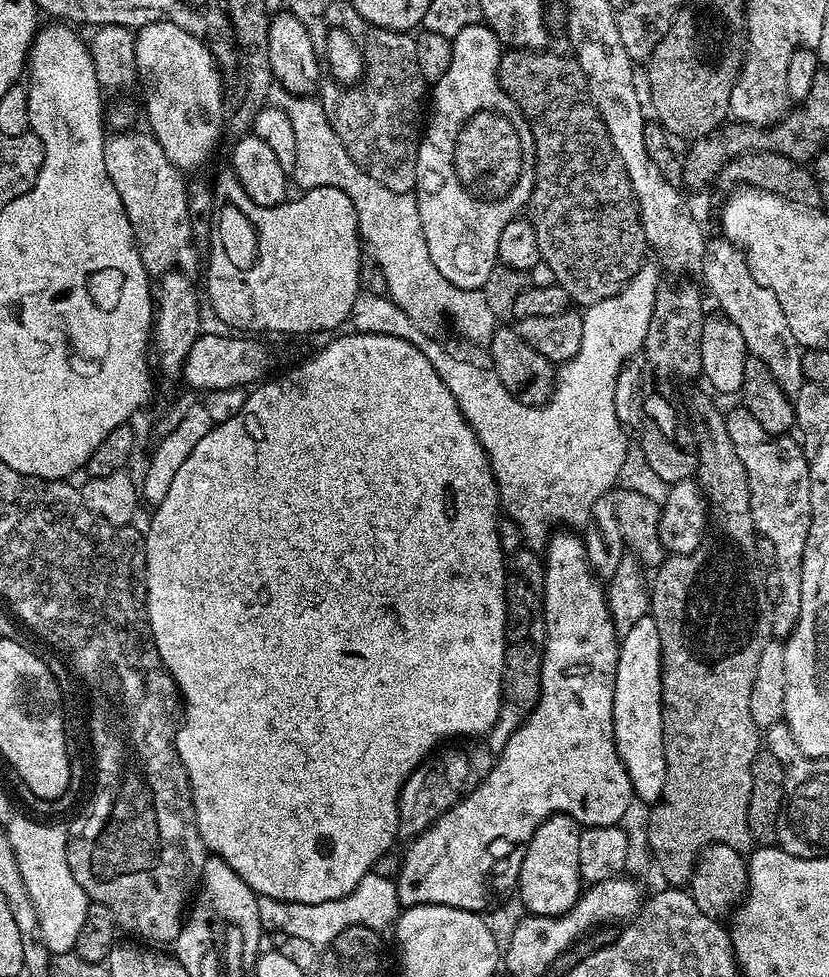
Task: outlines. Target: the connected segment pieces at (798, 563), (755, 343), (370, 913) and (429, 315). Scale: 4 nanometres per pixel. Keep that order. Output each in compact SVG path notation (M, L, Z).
M737 406L725 415L726 430L730 434L730 442L744 464L750 494L750 514L754 518L754 526L761 537L772 543L772 552L776 555L776 576L780 579L780 597L775 597L772 610L772 635L776 638L791 636L798 622L800 613L800 583L802 582L802 554L806 550L806 534L810 534L810 460L803 447L791 439L791 435L772 436L762 426L758 426L754 414L743 406Z
M709 239L704 245L703 287L708 287L713 298L720 303L719 311L738 326L747 351L766 362L778 386L782 386L788 397L795 397L806 381L802 370L802 349L790 331L790 322L786 322L786 314L782 314L778 298L774 298L774 294L770 294L766 286L758 286L758 282L752 277L743 251L733 241L719 239Z
M374 870L364 876L362 882L358 882L358 886L350 894L330 902L303 904L265 896L258 899L258 918L261 929L268 931L269 928L272 932L280 932L281 937L303 938L306 942L314 942L318 946L332 944L334 938L342 934L342 930L353 928L355 924L377 930L391 929L401 911L402 905L398 898L395 879L379 876Z
M273 83L268 95L268 104L271 107L282 109L287 118L290 118L290 123L294 128L297 164L290 176L295 187L297 184L300 190L337 188L350 198L350 202L354 202L363 243L367 247L368 244L372 247L372 252L376 255L377 262L380 263L380 272L384 275L385 286L388 287L387 295L415 324L424 326L427 325L427 320L436 320L439 316L449 316L453 326L456 327L457 334L462 339L469 340L472 344L480 344L480 346L487 345L488 339L498 327L498 321L490 310L489 304L486 303L483 291L478 288L459 288L446 282L446 278L442 278L442 274L438 274L434 262L430 262L430 250L426 250L426 238L422 234L422 222L418 218L415 195L412 192L386 190L386 186L382 186L382 182L370 178L370 174L366 174L358 165L353 164L346 146L342 146L338 134L330 126L324 104L316 99L315 95L295 96L290 94L278 83Z

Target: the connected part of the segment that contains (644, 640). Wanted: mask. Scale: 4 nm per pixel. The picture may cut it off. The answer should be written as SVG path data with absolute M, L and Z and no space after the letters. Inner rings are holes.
M651 614L638 618L629 632L619 637L620 649L616 663L616 681L614 682L614 738L621 762L630 774L632 790L637 801L659 801L660 791L664 789L666 776L666 758L664 757L664 719L662 718L662 682L660 681L660 663L662 662L662 638L658 638L658 626Z

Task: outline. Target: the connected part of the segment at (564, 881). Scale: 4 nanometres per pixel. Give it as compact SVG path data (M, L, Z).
M552 816L534 830L528 847L524 850L518 881L518 893L520 892L520 900L524 903L525 913L533 916L561 916L569 912L580 899L582 881L578 866L578 838L581 831L581 825L572 816Z

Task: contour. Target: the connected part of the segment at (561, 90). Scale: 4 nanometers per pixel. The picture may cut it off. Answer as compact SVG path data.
M508 50L500 57L500 75L506 78L506 91L520 105L521 110L524 111L524 117L532 126L532 133L536 135L536 181L532 197L528 199L526 205L526 216L534 226L534 234L538 234L541 261L546 266L550 266L550 270L554 270L556 283L562 286L562 290L566 290L569 301L573 305L594 306L606 298L620 295L620 291L628 285L632 275L638 271L641 264L645 263L644 226L640 222L640 208L636 205L636 196L632 193L626 170L610 142L610 134L606 134L606 126L598 114L596 105L592 102L592 95L588 92L588 83L578 62L571 55L555 56L552 50Z

